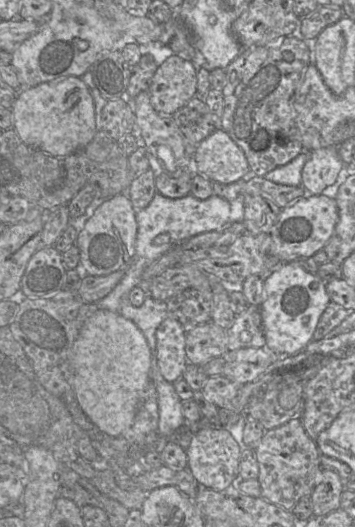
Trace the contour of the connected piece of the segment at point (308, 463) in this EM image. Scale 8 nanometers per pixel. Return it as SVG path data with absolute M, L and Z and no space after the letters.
M292 419L277 428L266 430L254 454L259 466L257 480L262 498L291 511L301 498L310 497L322 469L321 453L300 419Z

